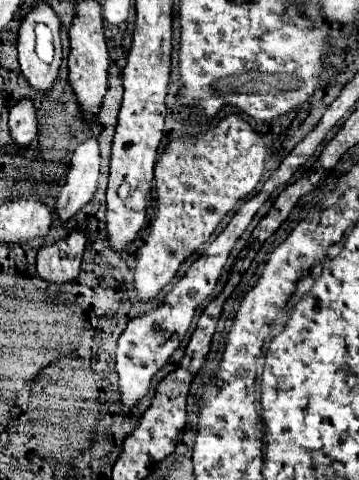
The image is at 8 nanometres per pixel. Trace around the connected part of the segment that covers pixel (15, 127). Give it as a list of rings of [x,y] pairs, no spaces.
[[[29,97],[19,99],[9,111],[9,129],[15,145],[25,147],[37,135],[37,111]]]

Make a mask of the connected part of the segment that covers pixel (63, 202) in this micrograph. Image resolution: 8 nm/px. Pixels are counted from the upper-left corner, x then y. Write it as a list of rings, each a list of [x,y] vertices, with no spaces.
[[[99,139],[81,141],[73,153],[67,183],[57,197],[57,215],[61,221],[73,217],[95,193],[99,179]]]

